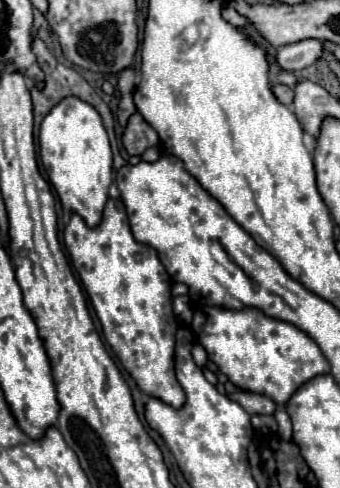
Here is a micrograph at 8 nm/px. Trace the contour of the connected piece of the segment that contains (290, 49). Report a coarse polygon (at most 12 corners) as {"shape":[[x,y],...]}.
{"shape":[[302,40],[278,50],[284,70],[302,70],[324,54],[324,42]]}

